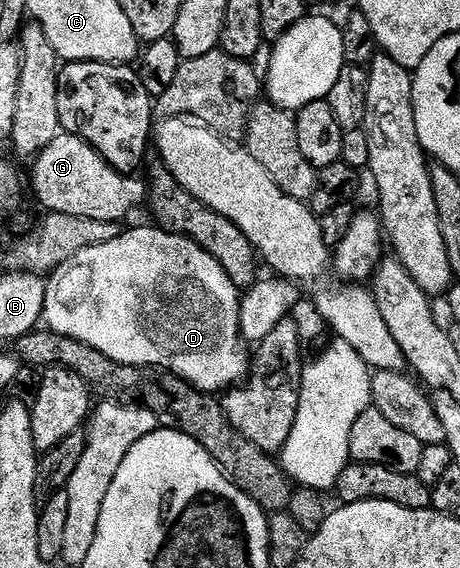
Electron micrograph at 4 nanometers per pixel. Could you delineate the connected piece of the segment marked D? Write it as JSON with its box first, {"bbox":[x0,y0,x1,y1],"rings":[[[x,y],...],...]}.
{"bbox":[44,225,252,392],"rings":[[[157,225],[138,226],[135,230],[123,229],[116,240],[108,240],[108,244],[96,244],[92,248],[84,248],[84,252],[76,252],[72,260],[60,264],[55,270],[50,271],[45,279],[46,299],[44,300],[44,322],[49,329],[56,331],[60,336],[70,336],[72,340],[80,340],[88,344],[88,348],[96,348],[96,352],[104,352],[108,360],[116,360],[120,364],[129,366],[144,366],[147,368],[161,368],[169,370],[177,378],[184,379],[198,390],[203,392],[225,392],[231,386],[245,379],[252,361],[251,355],[246,355],[247,343],[242,341],[242,300],[239,287],[220,268],[220,264],[211,254],[204,252],[204,248],[181,234],[169,234],[168,231]]]}

